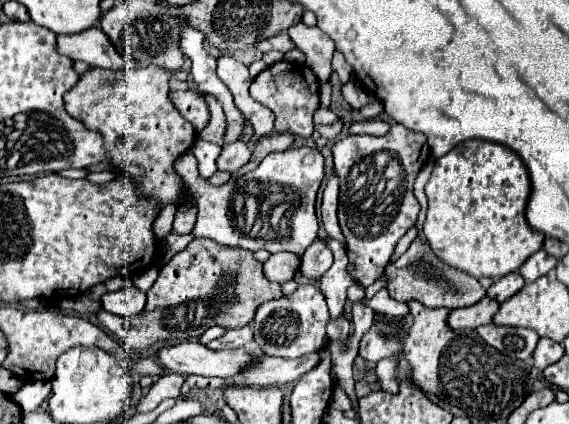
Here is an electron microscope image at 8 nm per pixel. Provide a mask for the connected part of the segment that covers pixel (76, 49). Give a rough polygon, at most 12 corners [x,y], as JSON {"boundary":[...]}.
{"boundary":[[100,28],[58,36],[58,48],[92,68],[136,70]]}

